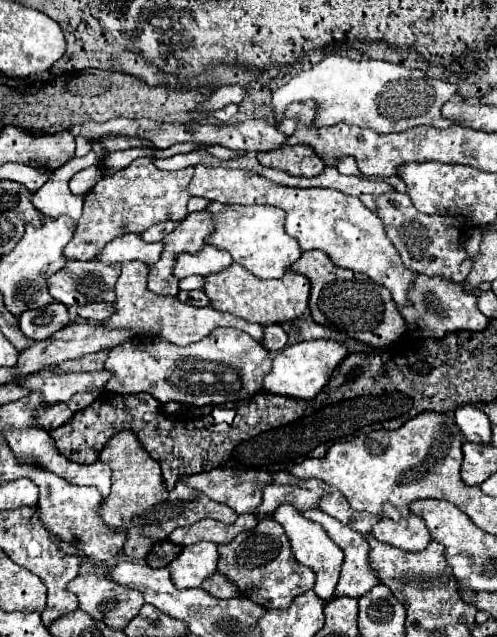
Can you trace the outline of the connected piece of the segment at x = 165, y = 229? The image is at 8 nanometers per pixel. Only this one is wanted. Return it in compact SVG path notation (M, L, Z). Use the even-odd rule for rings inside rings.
M171 220L159 222L159 224L151 226L149 230L145 230L145 232L141 234L141 238L143 238L145 242L159 242L159 240L163 240L171 230L175 230L175 226L179 226L179 222L171 222Z

